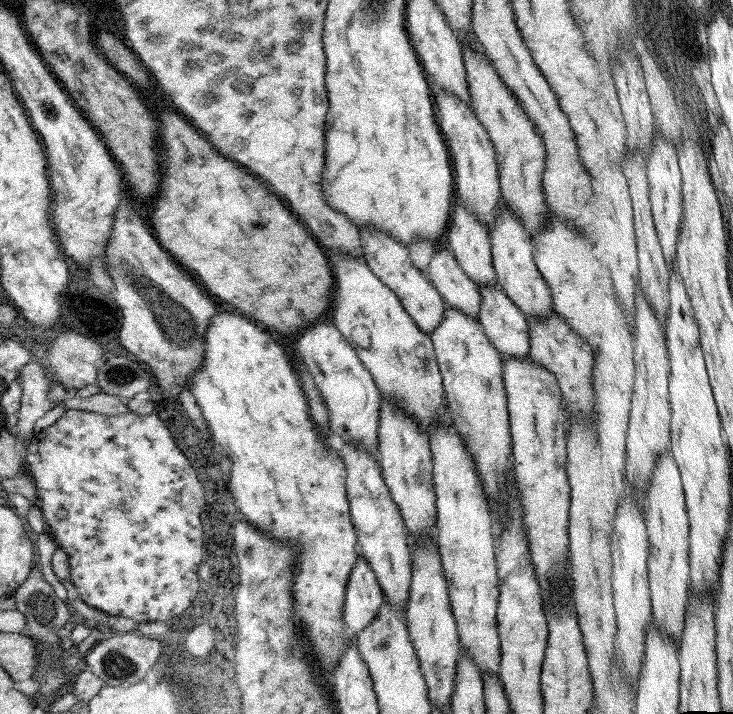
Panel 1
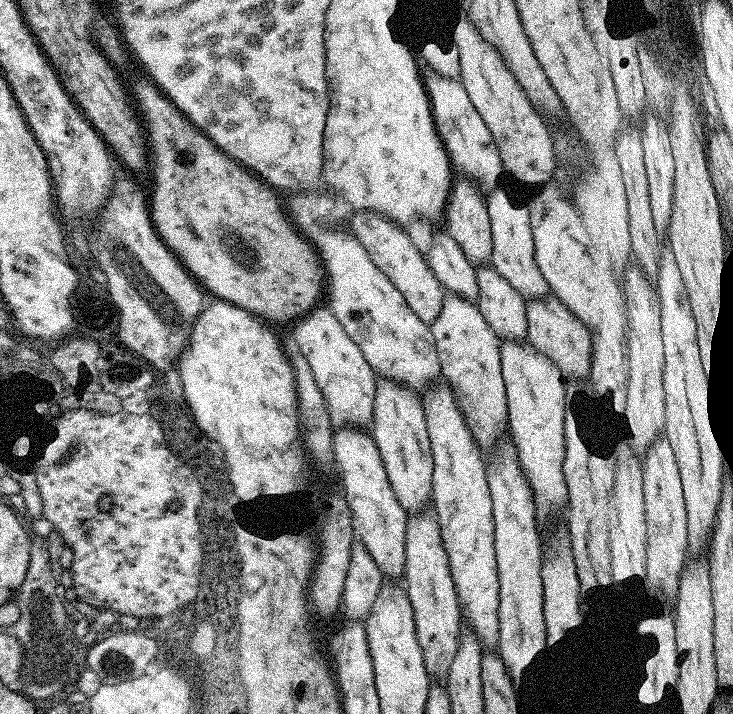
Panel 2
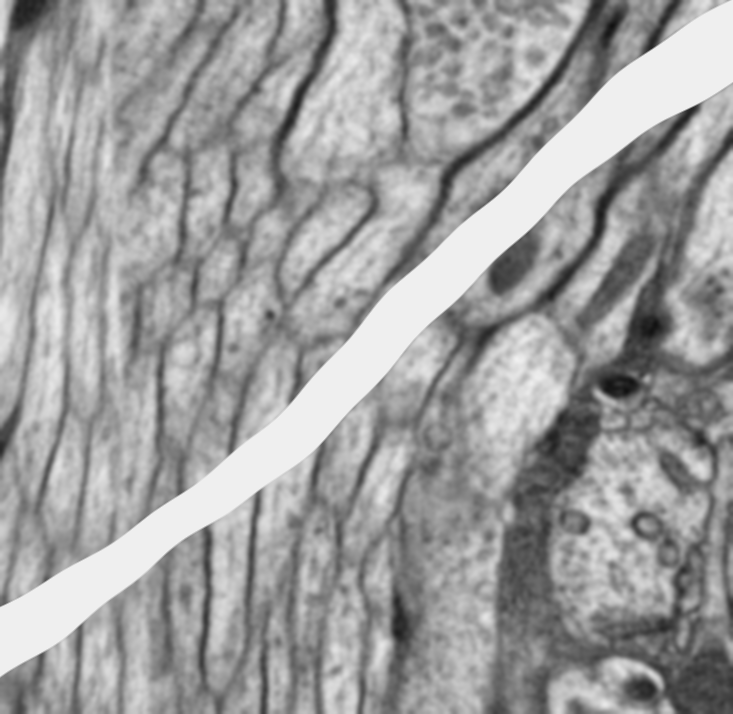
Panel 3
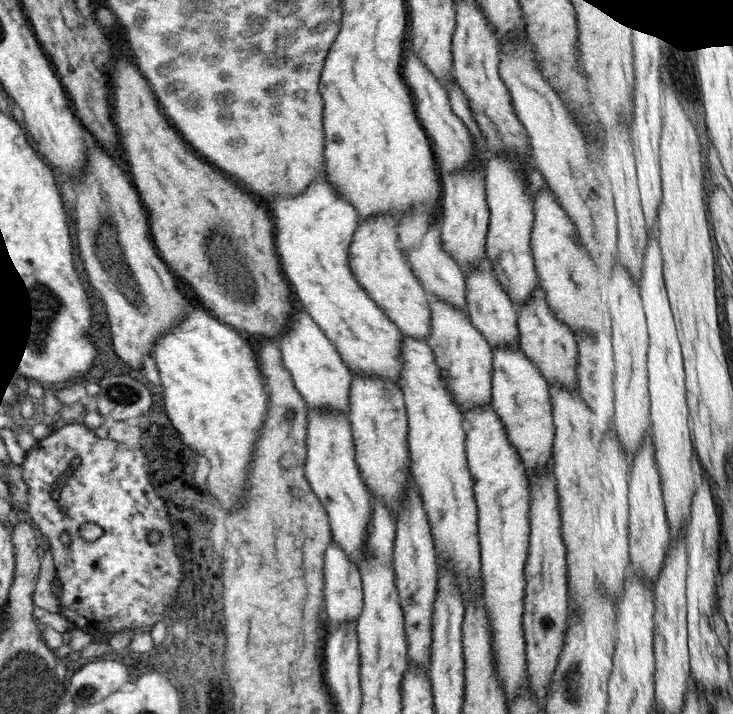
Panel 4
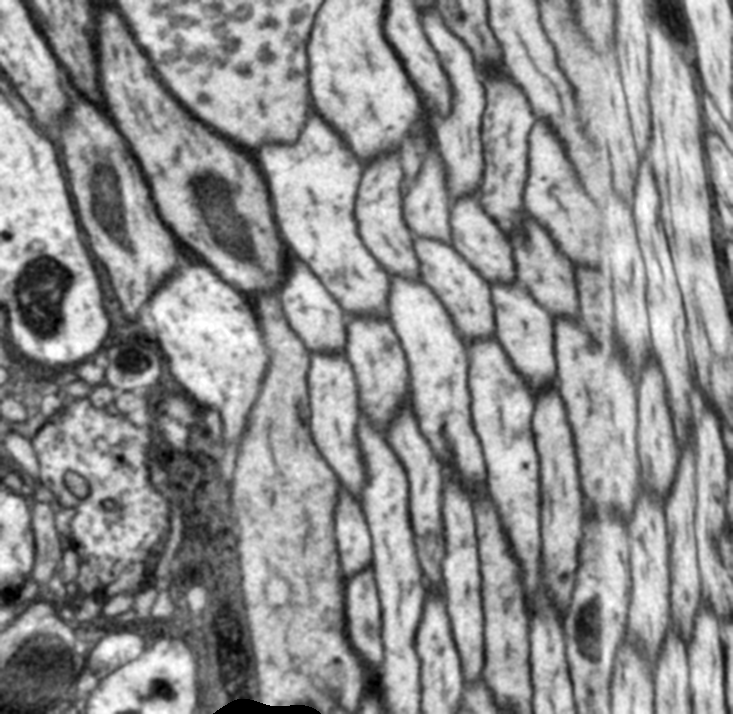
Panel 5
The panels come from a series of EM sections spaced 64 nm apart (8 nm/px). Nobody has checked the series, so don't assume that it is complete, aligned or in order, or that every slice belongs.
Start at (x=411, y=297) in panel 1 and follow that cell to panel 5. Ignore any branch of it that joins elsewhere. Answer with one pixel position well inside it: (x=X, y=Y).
(x=378, y=208)

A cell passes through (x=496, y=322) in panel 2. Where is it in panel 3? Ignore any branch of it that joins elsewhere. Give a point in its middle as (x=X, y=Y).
(x=215, y=278)

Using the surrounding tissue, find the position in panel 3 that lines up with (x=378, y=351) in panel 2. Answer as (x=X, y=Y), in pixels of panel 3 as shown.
(x=337, y=331)

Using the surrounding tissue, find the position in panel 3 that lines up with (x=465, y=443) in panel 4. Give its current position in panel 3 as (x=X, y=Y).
(x=244, y=381)

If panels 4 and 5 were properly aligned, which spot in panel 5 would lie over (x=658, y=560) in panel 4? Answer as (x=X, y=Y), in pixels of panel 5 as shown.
(x=671, y=508)

